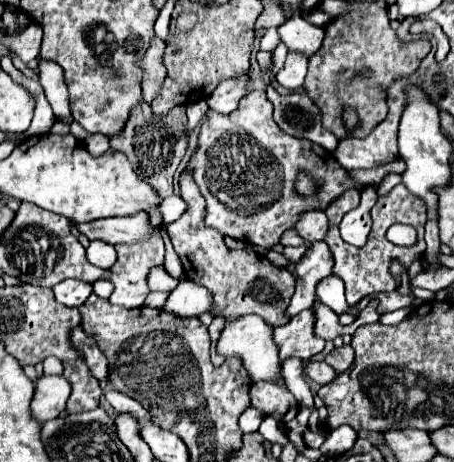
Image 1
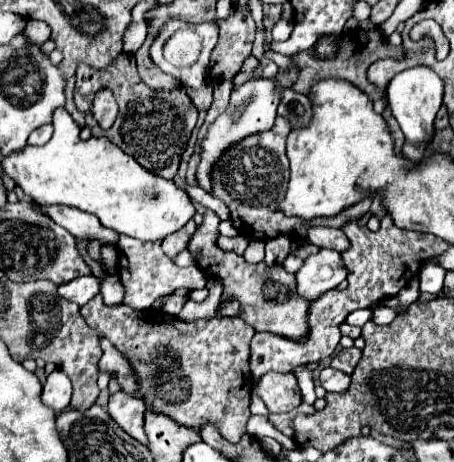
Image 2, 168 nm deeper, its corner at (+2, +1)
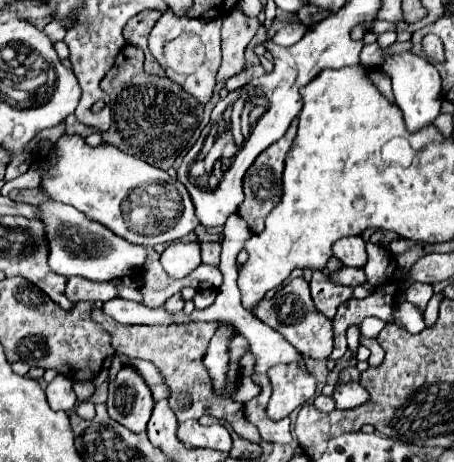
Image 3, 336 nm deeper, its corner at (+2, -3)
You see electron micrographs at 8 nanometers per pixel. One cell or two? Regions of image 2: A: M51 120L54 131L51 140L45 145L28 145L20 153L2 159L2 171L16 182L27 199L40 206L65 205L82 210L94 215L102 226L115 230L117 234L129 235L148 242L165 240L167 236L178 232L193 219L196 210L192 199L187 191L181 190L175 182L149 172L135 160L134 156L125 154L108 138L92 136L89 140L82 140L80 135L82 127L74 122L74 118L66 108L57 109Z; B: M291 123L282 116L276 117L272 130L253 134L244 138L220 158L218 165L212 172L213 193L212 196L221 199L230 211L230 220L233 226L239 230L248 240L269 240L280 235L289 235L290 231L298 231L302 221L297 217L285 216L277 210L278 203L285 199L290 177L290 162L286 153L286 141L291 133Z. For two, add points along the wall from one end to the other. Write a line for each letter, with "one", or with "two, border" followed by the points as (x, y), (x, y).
A: one
B: one

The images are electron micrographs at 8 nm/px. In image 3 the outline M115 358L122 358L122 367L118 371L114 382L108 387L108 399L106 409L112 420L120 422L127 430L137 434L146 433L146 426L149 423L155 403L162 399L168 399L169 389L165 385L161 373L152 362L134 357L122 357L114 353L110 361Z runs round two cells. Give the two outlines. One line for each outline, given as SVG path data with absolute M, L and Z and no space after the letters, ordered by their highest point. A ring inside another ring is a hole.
M114 353L110 357L110 361L115 358L122 358L122 366L132 367L140 374L141 378L144 379L145 384L150 388L154 403L161 401L162 399L168 399L169 389L165 385L161 373L152 364L152 362L145 361L143 359L134 357L122 357Z
M122 366L116 376L108 387L109 416L131 432L146 433L155 406L150 388L132 367Z

